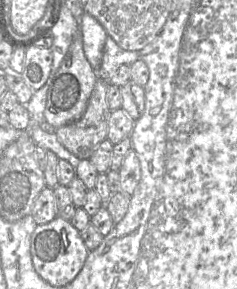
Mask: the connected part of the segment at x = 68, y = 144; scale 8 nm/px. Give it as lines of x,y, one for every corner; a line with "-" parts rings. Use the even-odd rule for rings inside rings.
98,78
83,116
79,120
52,129
59,142
80,160
90,159
99,144
107,139
111,114
107,103
107,88
108,82

